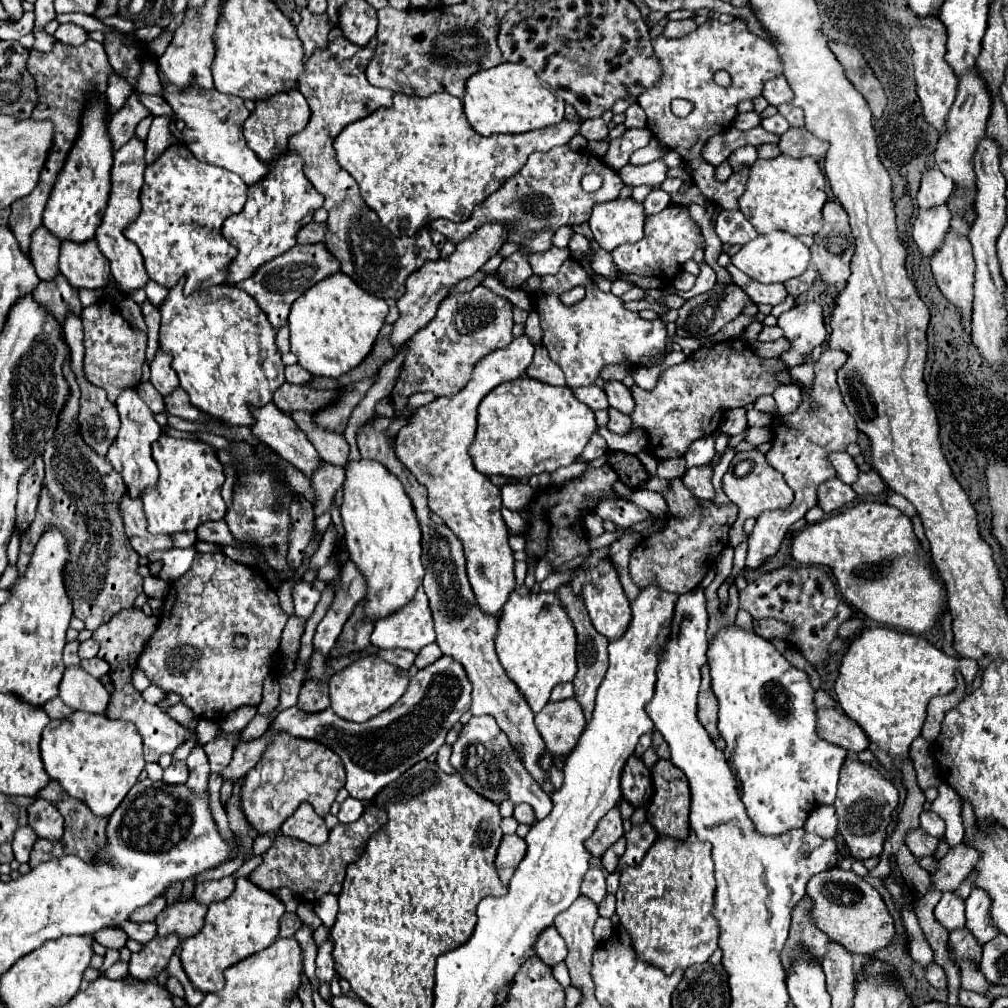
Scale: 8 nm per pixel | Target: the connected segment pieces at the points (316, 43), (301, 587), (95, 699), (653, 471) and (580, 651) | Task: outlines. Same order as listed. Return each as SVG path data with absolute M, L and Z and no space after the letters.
M307 7L301 9L301 17L303 19L297 27L297 35L305 47L305 57L309 57L315 47L319 47L319 49L327 47L327 35L329 35L333 23L329 21L327 13L317 15L317 13L309 11Z
M299 579L293 585L291 597L293 597L293 603L295 603L295 615L309 619L317 601L319 601L319 597L321 597L321 593L311 583L305 583L305 581Z
M79 665L65 667L61 681L61 699L69 707L87 713L105 713L109 703L109 693L99 679L87 675Z
M639 451L637 457L641 457L641 463L643 463L645 471L649 473L649 477L655 477L655 475L657 475L657 465L659 465L659 461L657 461L653 455L649 455L647 451Z
M561 585L557 589L557 597L561 601L561 605L565 607L567 615L573 619L575 623L575 631L577 631L577 665L579 665L579 671L573 679L573 685L575 685L575 699L579 701L579 705L583 707L583 713L585 713L585 719L587 723L591 721L591 711L593 711L593 701L595 701L595 687L599 687L599 683L603 681L605 677L605 671L607 671L607 639L603 635L599 635L595 631L595 627L591 625L591 621L587 619L587 611L583 607L583 603L579 603L579 597L573 595L571 587L567 585Z

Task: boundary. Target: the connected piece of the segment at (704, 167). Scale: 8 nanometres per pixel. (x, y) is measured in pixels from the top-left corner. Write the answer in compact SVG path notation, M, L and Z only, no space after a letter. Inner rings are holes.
M739 19L725 25L719 21L707 21L705 25L697 27L691 35L681 39L659 37L653 41L653 49L655 57L661 63L661 79L657 85L645 89L637 97L637 103L647 113L649 129L665 147L677 151L683 157L683 161L691 163L691 167L695 169L693 183L709 201L721 205L723 209L739 209L737 201L745 189L749 167L741 173L733 173L725 183L719 183L713 177L715 167L699 159L699 149L703 149L703 143L711 135L717 135L719 131L725 131L727 125L731 125L731 121L737 117L735 105L741 99L753 99L761 95L763 83L783 73L783 63L779 59L777 49L765 39L751 35L747 25ZM717 71L727 71L731 75L729 87L715 85L713 75ZM675 97L689 99L695 105L691 115L687 115L685 119L675 117L671 113L671 101Z

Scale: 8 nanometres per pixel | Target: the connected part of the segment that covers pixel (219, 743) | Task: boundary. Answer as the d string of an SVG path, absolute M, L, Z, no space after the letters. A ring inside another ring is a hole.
M223 737L211 741L211 743L207 743L203 747L203 751L207 753L207 759L209 759L211 771L219 773L219 771L223 771L227 767L227 763L231 761L231 755L233 755L233 747L235 745L231 741L223 739Z

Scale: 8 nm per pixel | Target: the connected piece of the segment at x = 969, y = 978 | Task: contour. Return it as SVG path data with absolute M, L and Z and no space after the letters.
M957 963L959 971L961 971L961 987L967 991L975 991L985 995L991 987L991 983L987 983L987 979L983 979L983 973L979 967L971 967L971 963Z

